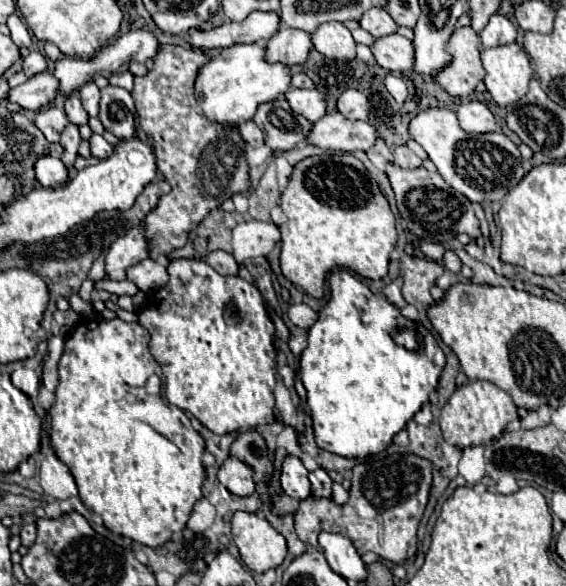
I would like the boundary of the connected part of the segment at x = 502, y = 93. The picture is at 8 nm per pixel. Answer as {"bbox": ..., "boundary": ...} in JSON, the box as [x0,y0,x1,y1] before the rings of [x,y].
{"bbox":[482,43,532,107],"boundary":[[[518,43],[494,47],[494,49],[482,49],[482,63],[486,69],[486,77],[484,77],[486,89],[500,107],[508,107],[528,93],[528,83],[532,79],[532,67],[530,67],[528,53]]]}

